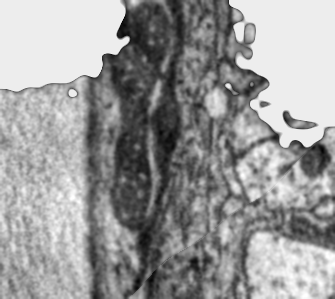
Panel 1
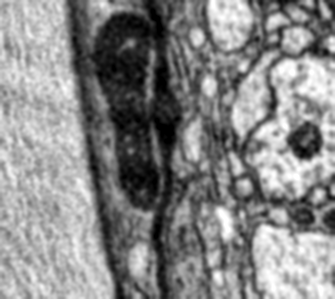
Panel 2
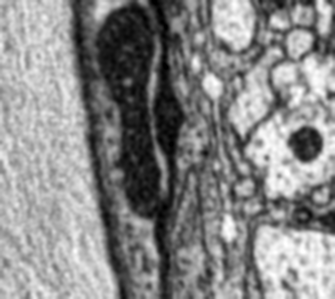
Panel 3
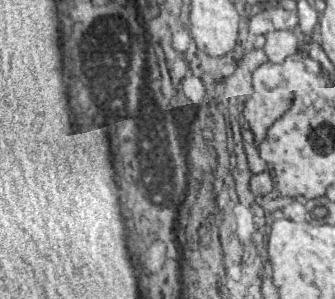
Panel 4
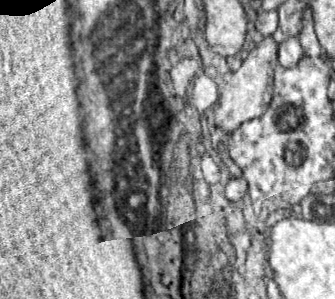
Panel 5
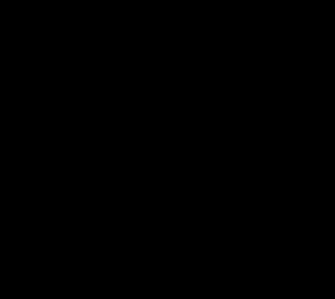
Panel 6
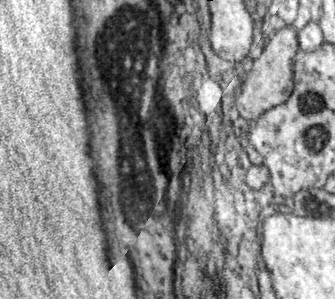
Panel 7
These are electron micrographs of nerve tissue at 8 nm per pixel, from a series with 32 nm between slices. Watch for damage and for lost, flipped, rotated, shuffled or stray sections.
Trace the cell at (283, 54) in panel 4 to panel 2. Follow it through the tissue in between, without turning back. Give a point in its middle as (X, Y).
(295, 39)

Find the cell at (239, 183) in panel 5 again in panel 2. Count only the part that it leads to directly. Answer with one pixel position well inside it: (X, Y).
(244, 188)

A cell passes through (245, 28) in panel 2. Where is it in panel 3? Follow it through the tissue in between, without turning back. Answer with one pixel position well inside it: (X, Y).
(233, 17)

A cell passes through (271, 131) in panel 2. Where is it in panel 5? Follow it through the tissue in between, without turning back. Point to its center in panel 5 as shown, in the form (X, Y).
(296, 143)

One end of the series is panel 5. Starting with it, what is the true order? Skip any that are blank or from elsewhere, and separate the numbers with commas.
5, 7, 1, 3, 4, 2

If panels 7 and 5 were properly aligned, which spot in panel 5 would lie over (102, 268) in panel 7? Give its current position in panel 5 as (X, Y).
(124, 255)

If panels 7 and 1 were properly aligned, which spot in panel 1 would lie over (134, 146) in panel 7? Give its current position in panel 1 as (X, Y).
(136, 142)

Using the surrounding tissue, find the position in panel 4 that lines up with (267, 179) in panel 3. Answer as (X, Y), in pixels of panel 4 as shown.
(284, 175)

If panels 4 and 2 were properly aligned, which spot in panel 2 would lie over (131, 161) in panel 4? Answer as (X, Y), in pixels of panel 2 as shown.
(114, 165)

